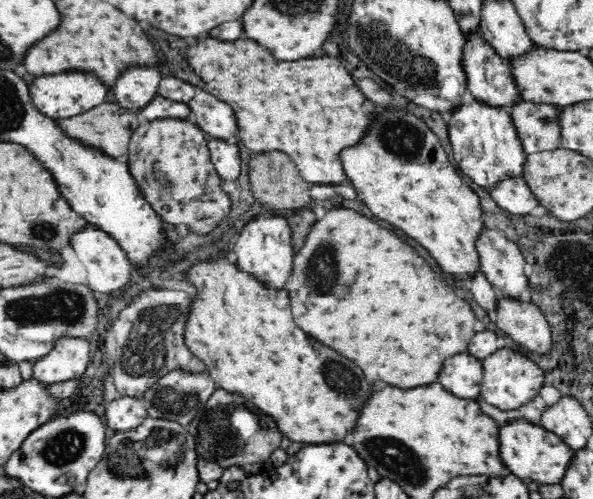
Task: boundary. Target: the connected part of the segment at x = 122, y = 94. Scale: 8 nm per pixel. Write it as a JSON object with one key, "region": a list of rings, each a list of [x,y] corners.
{"region":[[[134,66],[118,79],[112,90],[120,107],[141,118],[141,109],[158,97],[161,79],[162,74],[157,69]]]}

